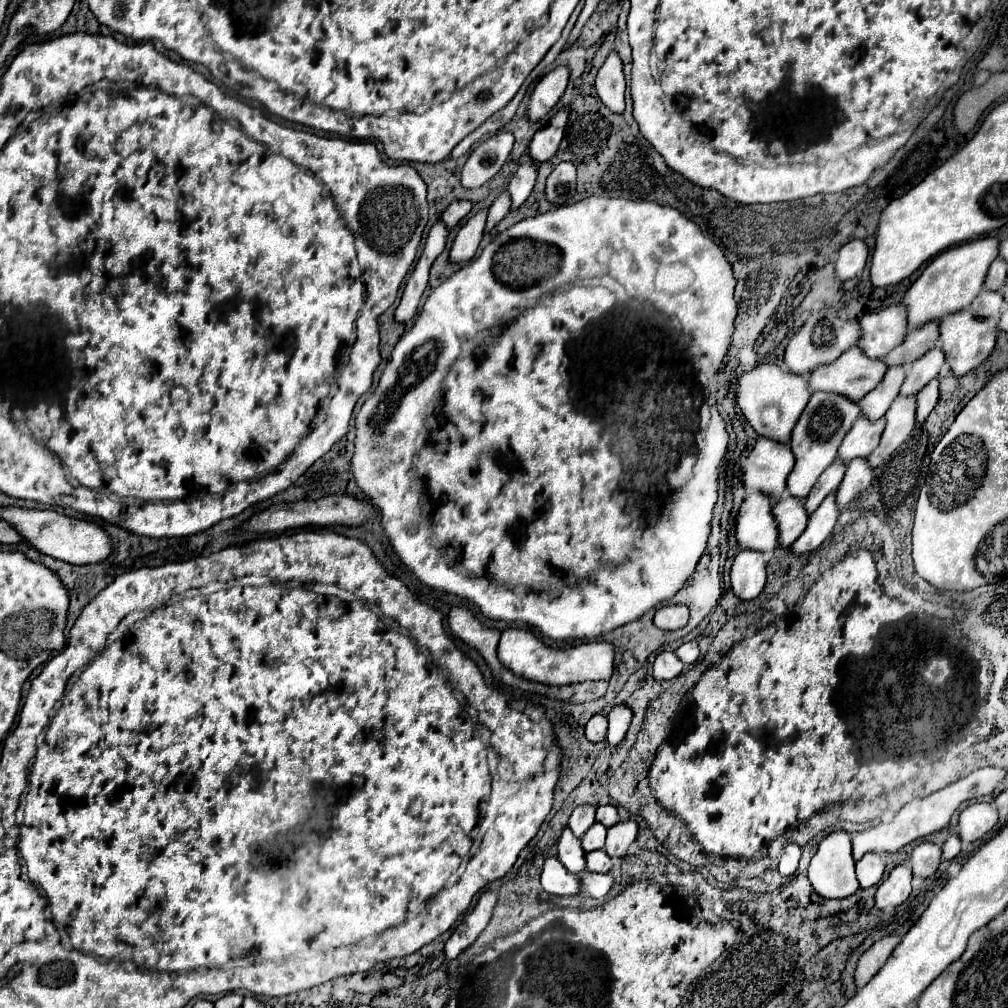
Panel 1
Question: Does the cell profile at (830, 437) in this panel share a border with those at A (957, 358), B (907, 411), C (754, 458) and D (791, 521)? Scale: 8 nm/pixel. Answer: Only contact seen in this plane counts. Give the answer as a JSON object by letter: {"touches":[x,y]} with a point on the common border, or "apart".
{"A":"apart","B":"apart","C":{"touches":[792,466]},"D":{"touches":[794,496]}}

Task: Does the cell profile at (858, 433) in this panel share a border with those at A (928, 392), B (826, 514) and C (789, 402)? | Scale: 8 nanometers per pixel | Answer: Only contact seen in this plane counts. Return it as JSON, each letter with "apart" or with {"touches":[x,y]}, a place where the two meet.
{"A":"apart","B":"apart","C":"apart"}

